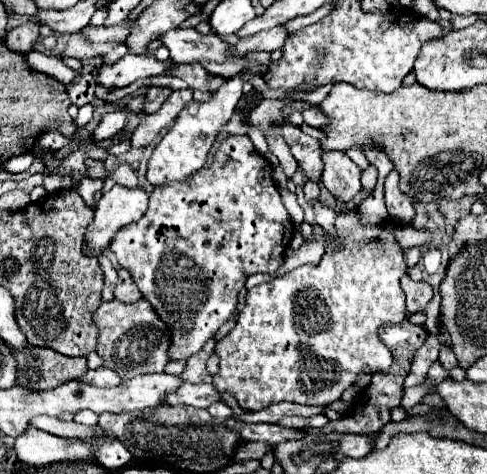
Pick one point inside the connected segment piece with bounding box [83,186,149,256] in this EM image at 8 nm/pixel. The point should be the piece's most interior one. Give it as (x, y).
(119, 207)

